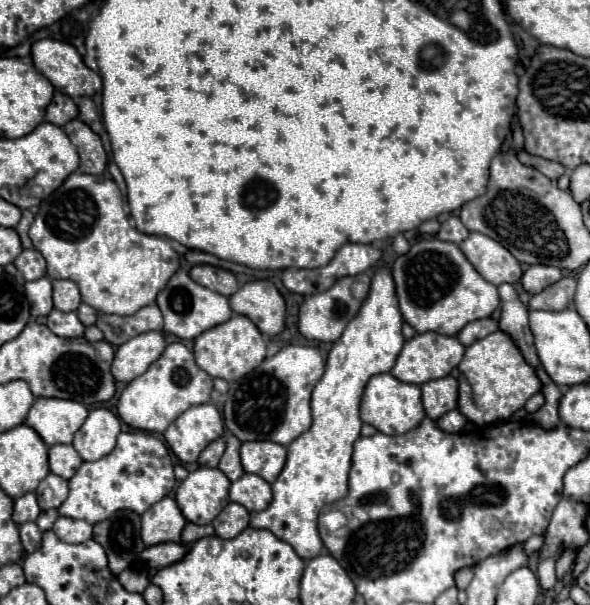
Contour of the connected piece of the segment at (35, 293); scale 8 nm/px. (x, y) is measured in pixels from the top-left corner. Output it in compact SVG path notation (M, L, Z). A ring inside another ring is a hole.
M40 278L26 282L26 298L30 302L30 312L34 318L48 316L52 312L52 282L50 278Z

